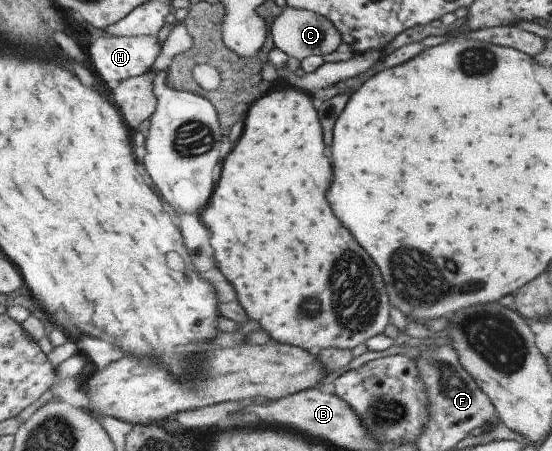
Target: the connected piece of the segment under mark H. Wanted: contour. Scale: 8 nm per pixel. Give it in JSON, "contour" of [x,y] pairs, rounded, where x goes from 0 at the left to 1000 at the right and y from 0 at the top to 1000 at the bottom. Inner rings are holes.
{"contour":[[[183,80],[159,106],[161,126],[179,169],[207,197],[219,177],[264,166],[292,120],[292,100],[283,80]]]}

